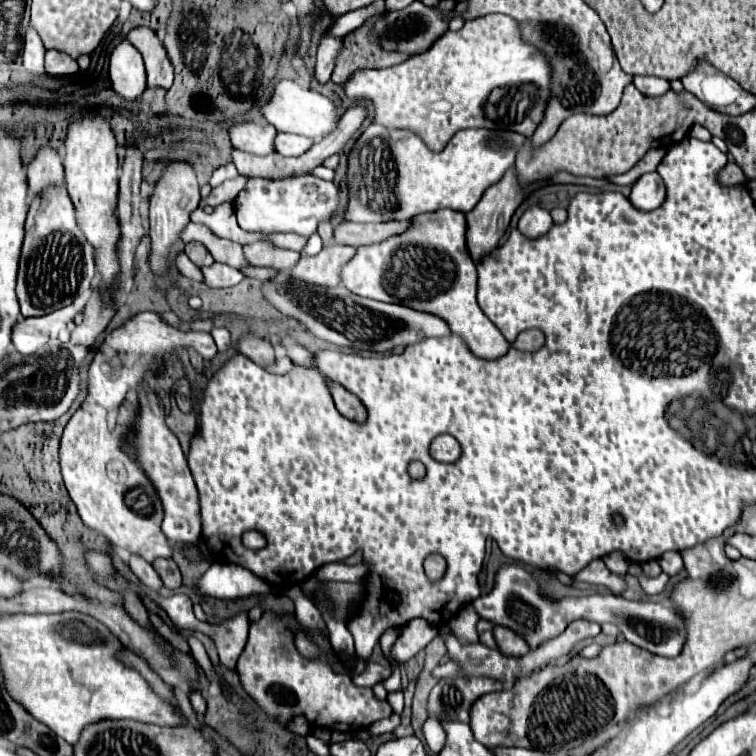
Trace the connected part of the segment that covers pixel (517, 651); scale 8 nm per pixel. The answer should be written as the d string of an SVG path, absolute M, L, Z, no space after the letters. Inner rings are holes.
M496 625L494 637L496 637L498 649L502 649L502 653L506 653L506 655L526 655L530 651L526 639L508 627Z

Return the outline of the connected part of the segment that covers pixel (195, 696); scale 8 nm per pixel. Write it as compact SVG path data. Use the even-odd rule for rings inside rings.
M194 691L190 695L191 705L193 710L200 718L204 718L206 712L206 701L199 691Z

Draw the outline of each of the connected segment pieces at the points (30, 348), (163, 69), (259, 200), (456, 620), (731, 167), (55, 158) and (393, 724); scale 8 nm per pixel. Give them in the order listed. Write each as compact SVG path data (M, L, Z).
M70 305L58 309L44 317L30 317L16 323L12 333L12 343L22 355L38 355L48 349L58 339L58 333L68 327L70 321L76 321L80 311Z
M138 27L128 33L128 41L142 53L146 73L148 73L148 87L162 87L170 89L172 87L172 63L166 55L166 49L162 41L154 35L152 29L148 27Z
M314 175L280 181L250 179L234 199L234 211L238 215L238 225L244 231L282 231L310 237L318 231L318 223L330 223L340 213L340 193L332 181L324 181Z
M468 603L450 619L450 623L452 623L450 627L460 637L460 641L472 643L472 641L478 641L478 631L476 631L478 621L480 621L480 617L478 617L474 605Z
M728 162L727 165L720 170L718 180L725 186L736 185L746 181L741 168L734 162Z
M44 147L28 165L28 193L36 197L52 185L64 185L62 157L54 149Z
M390 715L388 719L380 719L380 721L376 721L374 725L370 725L370 731L374 733L374 735L382 735L382 733L392 733L396 727L400 725L400 715Z

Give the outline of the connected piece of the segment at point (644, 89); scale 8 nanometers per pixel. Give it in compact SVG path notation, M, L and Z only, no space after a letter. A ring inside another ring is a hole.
M636 77L634 85L646 97L662 97L664 93L668 93L668 87L670 87L670 83L660 77Z

